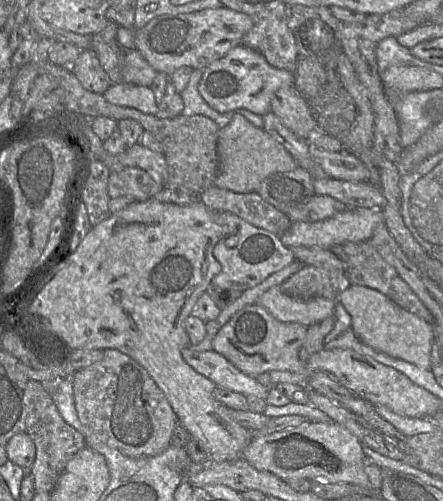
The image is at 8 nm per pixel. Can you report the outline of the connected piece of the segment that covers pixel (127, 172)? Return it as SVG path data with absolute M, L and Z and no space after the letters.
M126 167L110 172L108 195L110 198L132 197L144 201L163 189L153 178L139 167Z

